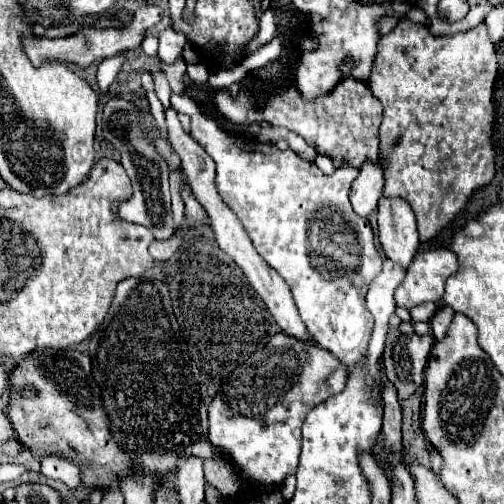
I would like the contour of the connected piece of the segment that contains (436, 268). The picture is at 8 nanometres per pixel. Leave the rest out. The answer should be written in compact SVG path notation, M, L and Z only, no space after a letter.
M448 247L417 254L407 268L407 278L395 292L397 306L411 310L423 302L443 300L445 280L459 268L459 258Z

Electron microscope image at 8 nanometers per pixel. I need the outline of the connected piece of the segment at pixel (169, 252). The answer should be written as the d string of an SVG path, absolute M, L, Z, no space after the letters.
M171 236L169 240L163 240L163 242L153 240L151 246L149 246L149 254L153 256L153 260L155 260L157 264L163 264L163 262L167 262L167 260L173 256L173 252L175 252L179 246L181 246L181 238L179 238L179 236Z

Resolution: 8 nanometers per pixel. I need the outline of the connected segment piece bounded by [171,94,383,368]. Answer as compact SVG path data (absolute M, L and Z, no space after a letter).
M171 94L171 108L191 118L193 140L215 160L217 164L217 188L229 208L239 216L255 244L255 250L263 260L275 268L293 292L299 316L311 332L313 340L337 356L343 364L353 368L367 350L373 320L365 306L365 296L371 280L379 274L383 264L373 244L373 230L367 218L359 218L349 204L349 188L357 178L357 168L337 168L331 176L325 176L315 162L299 158L293 150L279 150L275 144L261 144L255 140L229 136L219 128L215 118L203 112L203 108L187 94Z

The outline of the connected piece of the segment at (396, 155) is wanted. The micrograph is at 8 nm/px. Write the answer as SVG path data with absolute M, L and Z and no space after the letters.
M401 20L379 40L379 54L369 78L371 92L383 104L381 164L385 170L383 196L399 196L409 202L417 218L421 242L435 238L465 208L469 196L495 178L495 102L493 88L498 78L496 47L487 36L485 24L453 36L433 36L423 24Z

